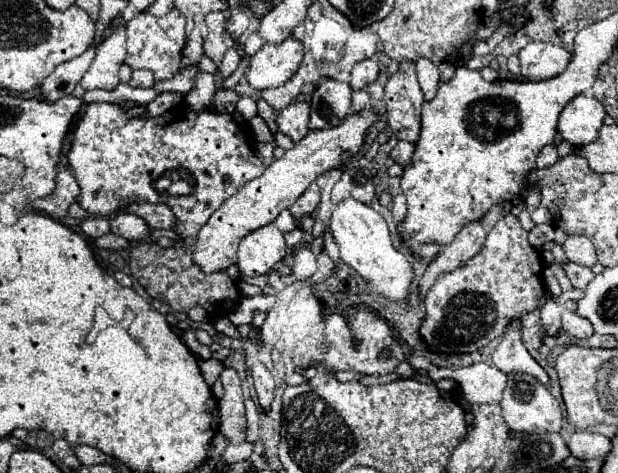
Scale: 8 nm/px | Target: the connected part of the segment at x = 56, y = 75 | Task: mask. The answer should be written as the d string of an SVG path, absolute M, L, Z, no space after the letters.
M94 47L86 49L80 57L60 63L44 81L42 81L42 97L48 101L58 101L64 95L70 95L72 89L78 85L78 79L88 71L94 59Z

